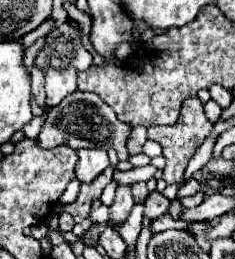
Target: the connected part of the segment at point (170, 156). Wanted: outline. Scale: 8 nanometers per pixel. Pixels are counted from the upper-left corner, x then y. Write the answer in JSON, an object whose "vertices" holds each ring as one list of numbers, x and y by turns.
{"vertices":[[196,96,184,100,182,110,180,110,180,120,176,124,172,124,172,126,150,126,148,128,148,138,156,140,162,146,162,156,166,158,166,168,162,172,164,172,164,180,168,184,180,182,184,178,184,168,188,166,188,160,200,148,200,144,208,138,212,128,214,128,214,124,206,118,204,104]]}

